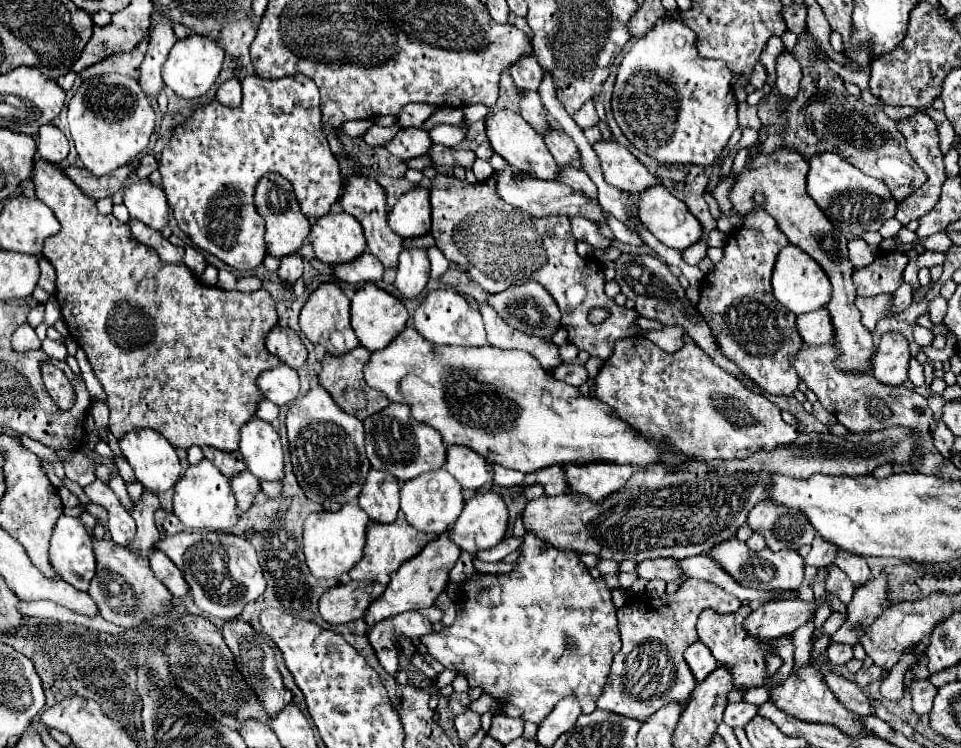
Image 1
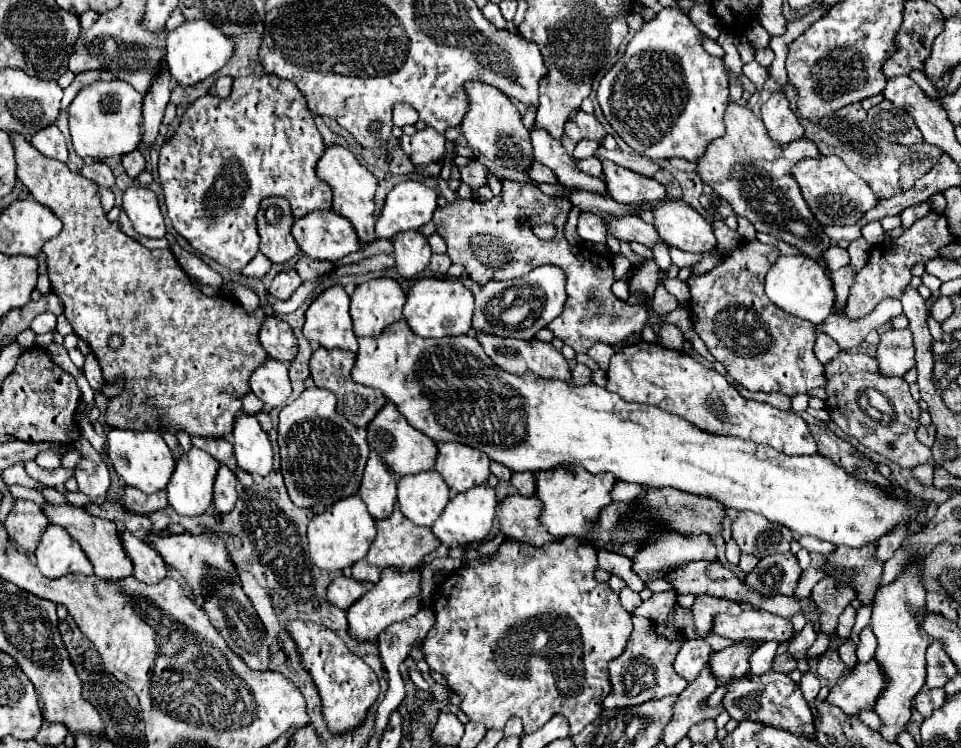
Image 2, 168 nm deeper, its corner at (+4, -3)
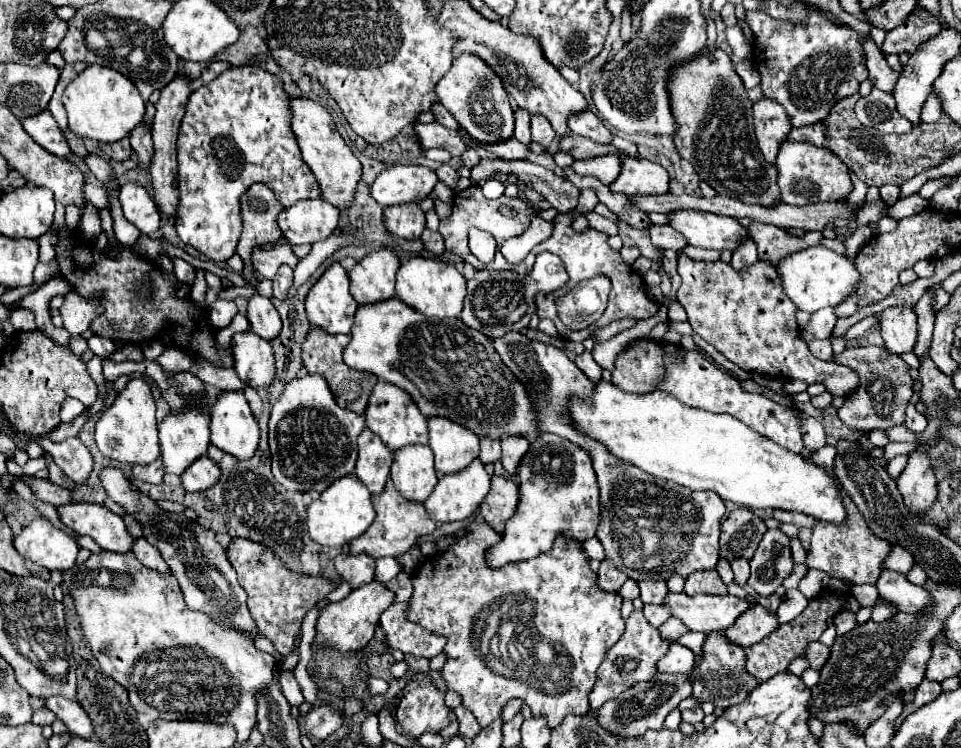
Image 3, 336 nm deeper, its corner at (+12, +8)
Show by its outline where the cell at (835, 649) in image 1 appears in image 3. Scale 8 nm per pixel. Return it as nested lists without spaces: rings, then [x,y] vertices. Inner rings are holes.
[[[809,642],[809,646],[805,648],[803,658],[809,662],[811,668],[819,670],[825,664],[825,660],[829,658],[829,648],[825,644],[821,644],[821,642]]]

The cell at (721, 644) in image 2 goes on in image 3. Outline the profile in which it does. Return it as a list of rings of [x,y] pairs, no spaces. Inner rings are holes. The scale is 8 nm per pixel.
[[[669,618],[669,620],[665,620],[665,622],[659,626],[659,634],[661,634],[661,638],[663,638],[665,642],[669,642],[669,644],[675,642],[685,630],[687,630],[687,628],[681,626],[681,622],[675,620],[675,618]]]

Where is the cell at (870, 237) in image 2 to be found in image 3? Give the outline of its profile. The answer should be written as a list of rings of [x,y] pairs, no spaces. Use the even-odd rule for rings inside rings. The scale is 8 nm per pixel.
[[[915,193],[898,200],[893,206],[887,207],[887,216],[899,220],[903,217],[919,213],[928,206],[928,201]]]

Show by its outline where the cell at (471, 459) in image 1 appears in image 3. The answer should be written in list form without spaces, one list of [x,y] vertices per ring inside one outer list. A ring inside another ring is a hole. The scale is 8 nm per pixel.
[[[429,418],[429,448],[435,454],[435,470],[453,474],[479,456],[479,438],[449,418]]]

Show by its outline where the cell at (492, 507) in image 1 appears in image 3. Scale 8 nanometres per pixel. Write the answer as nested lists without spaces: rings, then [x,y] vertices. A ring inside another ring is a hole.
[[[477,458],[471,466],[467,466],[457,474],[441,474],[437,486],[433,488],[433,494],[429,494],[429,498],[423,504],[429,518],[433,518],[435,522],[455,522],[471,516],[479,508],[487,492],[489,492],[489,474],[485,472],[481,460]]]

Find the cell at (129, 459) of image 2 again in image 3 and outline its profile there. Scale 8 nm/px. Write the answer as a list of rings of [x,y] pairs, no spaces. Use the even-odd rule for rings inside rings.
[[[133,378],[127,386],[117,392],[115,402],[107,408],[97,426],[95,426],[95,440],[103,456],[125,462],[125,464],[151,464],[159,458],[159,440],[157,440],[157,422],[155,422],[155,400],[151,394],[151,386],[141,380]]]

